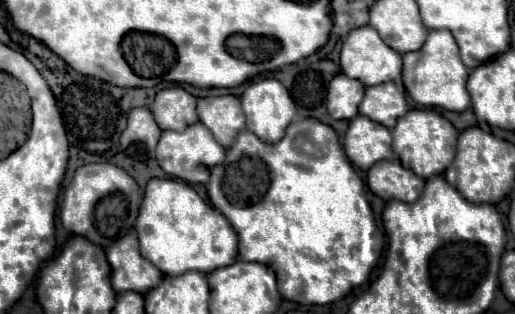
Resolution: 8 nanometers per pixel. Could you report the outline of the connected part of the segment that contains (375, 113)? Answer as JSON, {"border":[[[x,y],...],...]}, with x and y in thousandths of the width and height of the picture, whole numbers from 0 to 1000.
{"border":[[[740,264],[709,283],[709,309],[697,334],[697,360],[748,398],[751,411],[763,411],[771,398],[771,379],[790,360],[790,315],[779,277],[771,264]]]}

